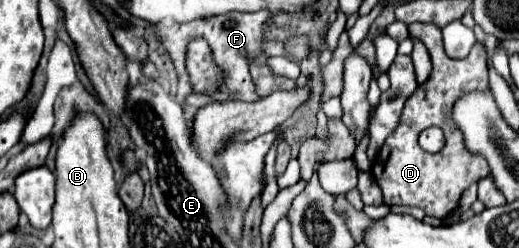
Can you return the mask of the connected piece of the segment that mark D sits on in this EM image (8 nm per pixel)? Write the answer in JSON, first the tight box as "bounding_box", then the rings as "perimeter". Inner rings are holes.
{"bounding_box":[373,24,489,218],"perimeter":[[[409,24],[409,36],[417,38],[425,44],[431,62],[433,62],[433,72],[429,80],[419,86],[405,102],[403,114],[397,122],[397,128],[393,134],[385,140],[385,144],[379,150],[377,160],[373,162],[375,170],[375,182],[383,190],[383,198],[387,206],[393,204],[405,204],[405,206],[419,206],[425,210],[427,216],[433,218],[447,218],[457,204],[461,194],[481,178],[489,174],[489,164],[483,160],[479,154],[469,154],[467,146],[463,142],[463,134],[459,132],[457,124],[453,122],[453,104],[457,98],[461,98],[467,92],[475,90],[489,90],[487,82],[487,60],[483,52],[483,44],[475,42],[469,56],[463,60],[453,60],[445,54],[443,50],[443,38],[441,38],[441,28],[435,24]],[[439,126],[445,132],[447,144],[441,152],[429,154],[423,148],[419,148],[417,138],[425,128]]]}

